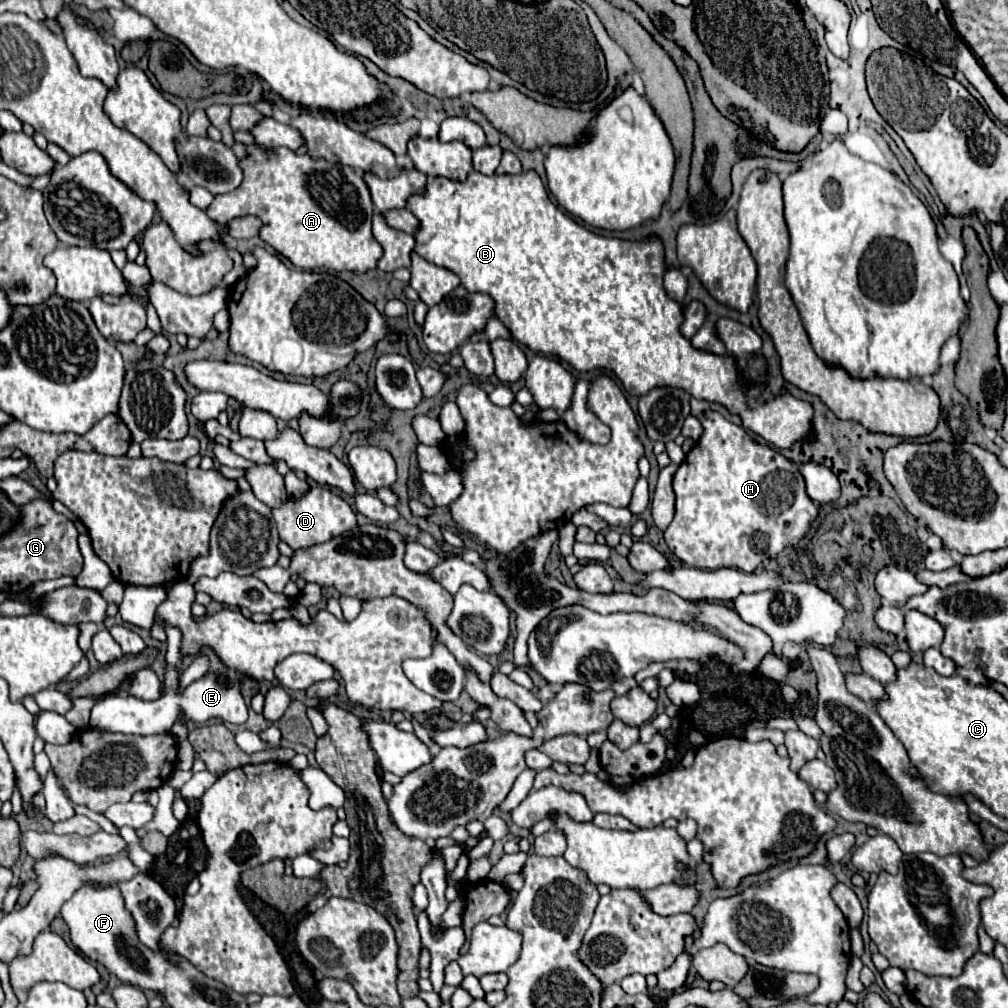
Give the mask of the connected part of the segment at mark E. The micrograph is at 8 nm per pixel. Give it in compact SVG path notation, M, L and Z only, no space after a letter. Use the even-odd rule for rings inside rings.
M165 626L167 634L167 656L165 656L165 680L161 696L153 702L145 702L141 698L135 698L131 694L107 694L97 698L93 710L91 710L91 726L101 732L123 732L123 734L167 734L171 728L183 720L183 722L207 722L213 718L221 718L225 722L243 724L247 720L247 706L241 696L241 682L229 680L217 672L207 672L187 688L179 692L179 680L181 680L181 640L183 634L179 634L179 628Z

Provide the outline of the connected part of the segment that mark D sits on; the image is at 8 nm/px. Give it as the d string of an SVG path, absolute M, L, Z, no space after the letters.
M313 486L309 494L303 496L301 500L287 500L285 504L273 510L273 516L279 528L281 540L295 550L303 550L303 546L323 544L331 540L331 536L339 536L357 526L355 512L351 510L351 506L341 496L329 492L325 486Z

